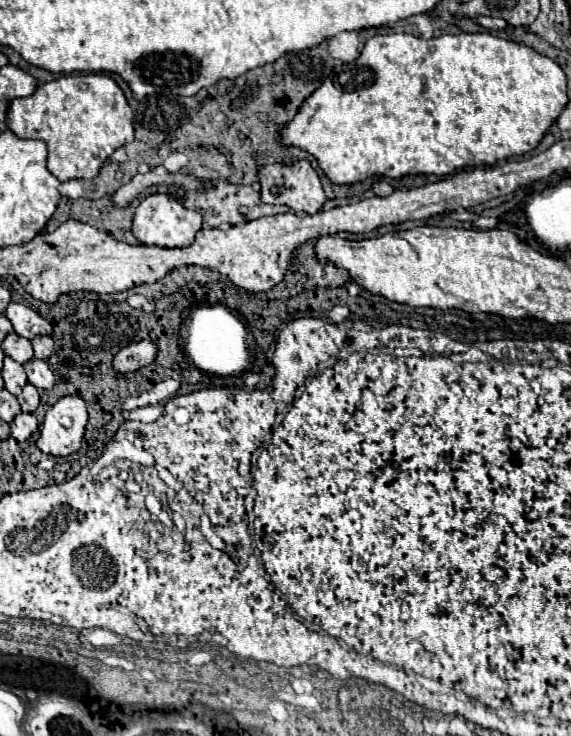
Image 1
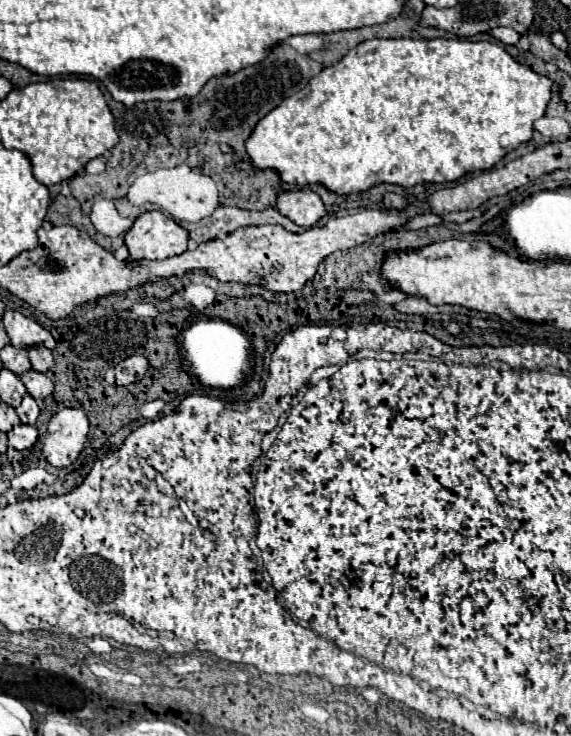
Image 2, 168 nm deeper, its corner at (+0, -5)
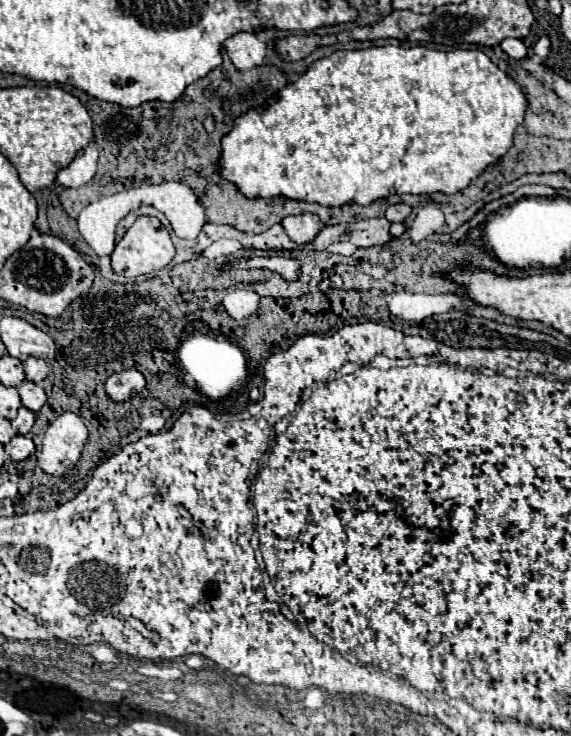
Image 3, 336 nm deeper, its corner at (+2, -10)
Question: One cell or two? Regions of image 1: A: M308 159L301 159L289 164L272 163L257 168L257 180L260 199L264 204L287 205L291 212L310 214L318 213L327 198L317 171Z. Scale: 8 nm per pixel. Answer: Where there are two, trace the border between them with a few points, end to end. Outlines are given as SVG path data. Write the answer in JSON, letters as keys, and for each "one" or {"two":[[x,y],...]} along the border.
{"A":"one"}

